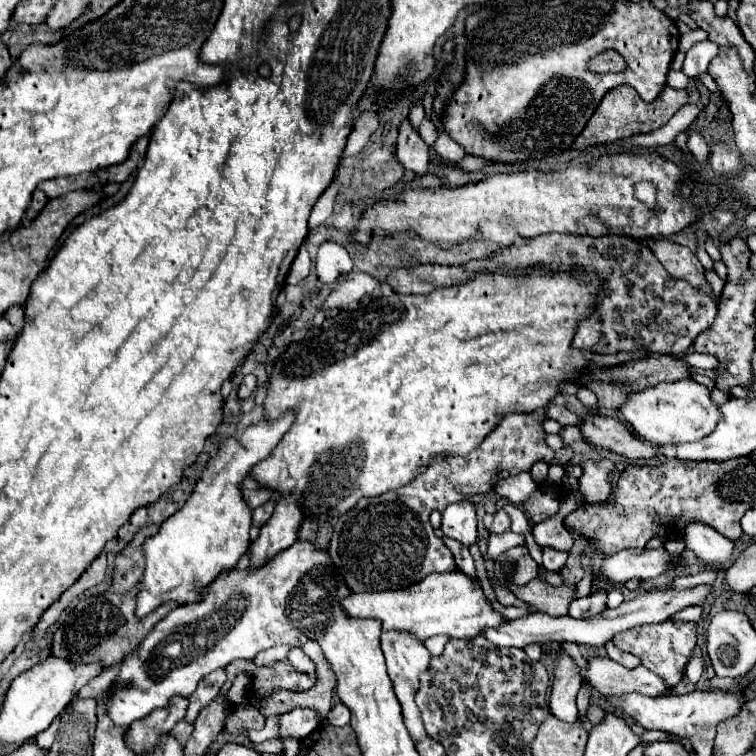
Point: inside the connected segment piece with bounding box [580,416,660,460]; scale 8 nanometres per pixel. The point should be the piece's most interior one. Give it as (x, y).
(609, 433)

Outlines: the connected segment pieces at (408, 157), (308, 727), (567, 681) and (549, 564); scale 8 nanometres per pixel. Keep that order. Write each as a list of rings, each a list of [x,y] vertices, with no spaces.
[[[408,118],[402,120],[398,132],[400,132],[398,142],[396,142],[398,160],[406,168],[410,168],[418,174],[424,174],[428,170],[428,164],[430,164],[430,148],[424,144],[418,130],[410,124]]]
[[[296,708],[280,716],[280,738],[294,736],[296,740],[306,738],[324,722],[324,716],[312,708]]]
[[[558,648],[558,660],[554,668],[554,682],[550,692],[550,710],[556,718],[564,722],[576,722],[578,720],[578,708],[576,708],[576,694],[582,686],[580,672],[576,672],[576,662]]]
[[[544,548],[544,550],[542,550],[544,568],[548,568],[548,570],[552,570],[552,572],[558,572],[560,568],[564,568],[566,558],[568,558],[568,552],[556,552],[554,548]]]

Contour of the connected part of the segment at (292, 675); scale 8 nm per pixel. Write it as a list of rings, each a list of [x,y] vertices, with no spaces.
[[[234,660],[234,664],[230,664],[226,670],[228,672],[230,670],[252,672],[252,690],[254,690],[254,694],[268,694],[274,688],[302,692],[302,690],[312,688],[314,682],[316,682],[314,674],[304,674],[304,672],[294,670],[288,660],[272,662],[270,666],[256,666],[250,660]]]

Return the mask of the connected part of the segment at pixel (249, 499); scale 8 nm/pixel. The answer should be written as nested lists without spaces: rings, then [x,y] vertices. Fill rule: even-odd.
[[[248,476],[244,480],[242,492],[244,492],[244,500],[250,508],[258,508],[260,504],[266,504],[268,500],[272,500],[272,496],[274,496],[272,488],[260,488],[260,484],[256,484],[254,476]]]

